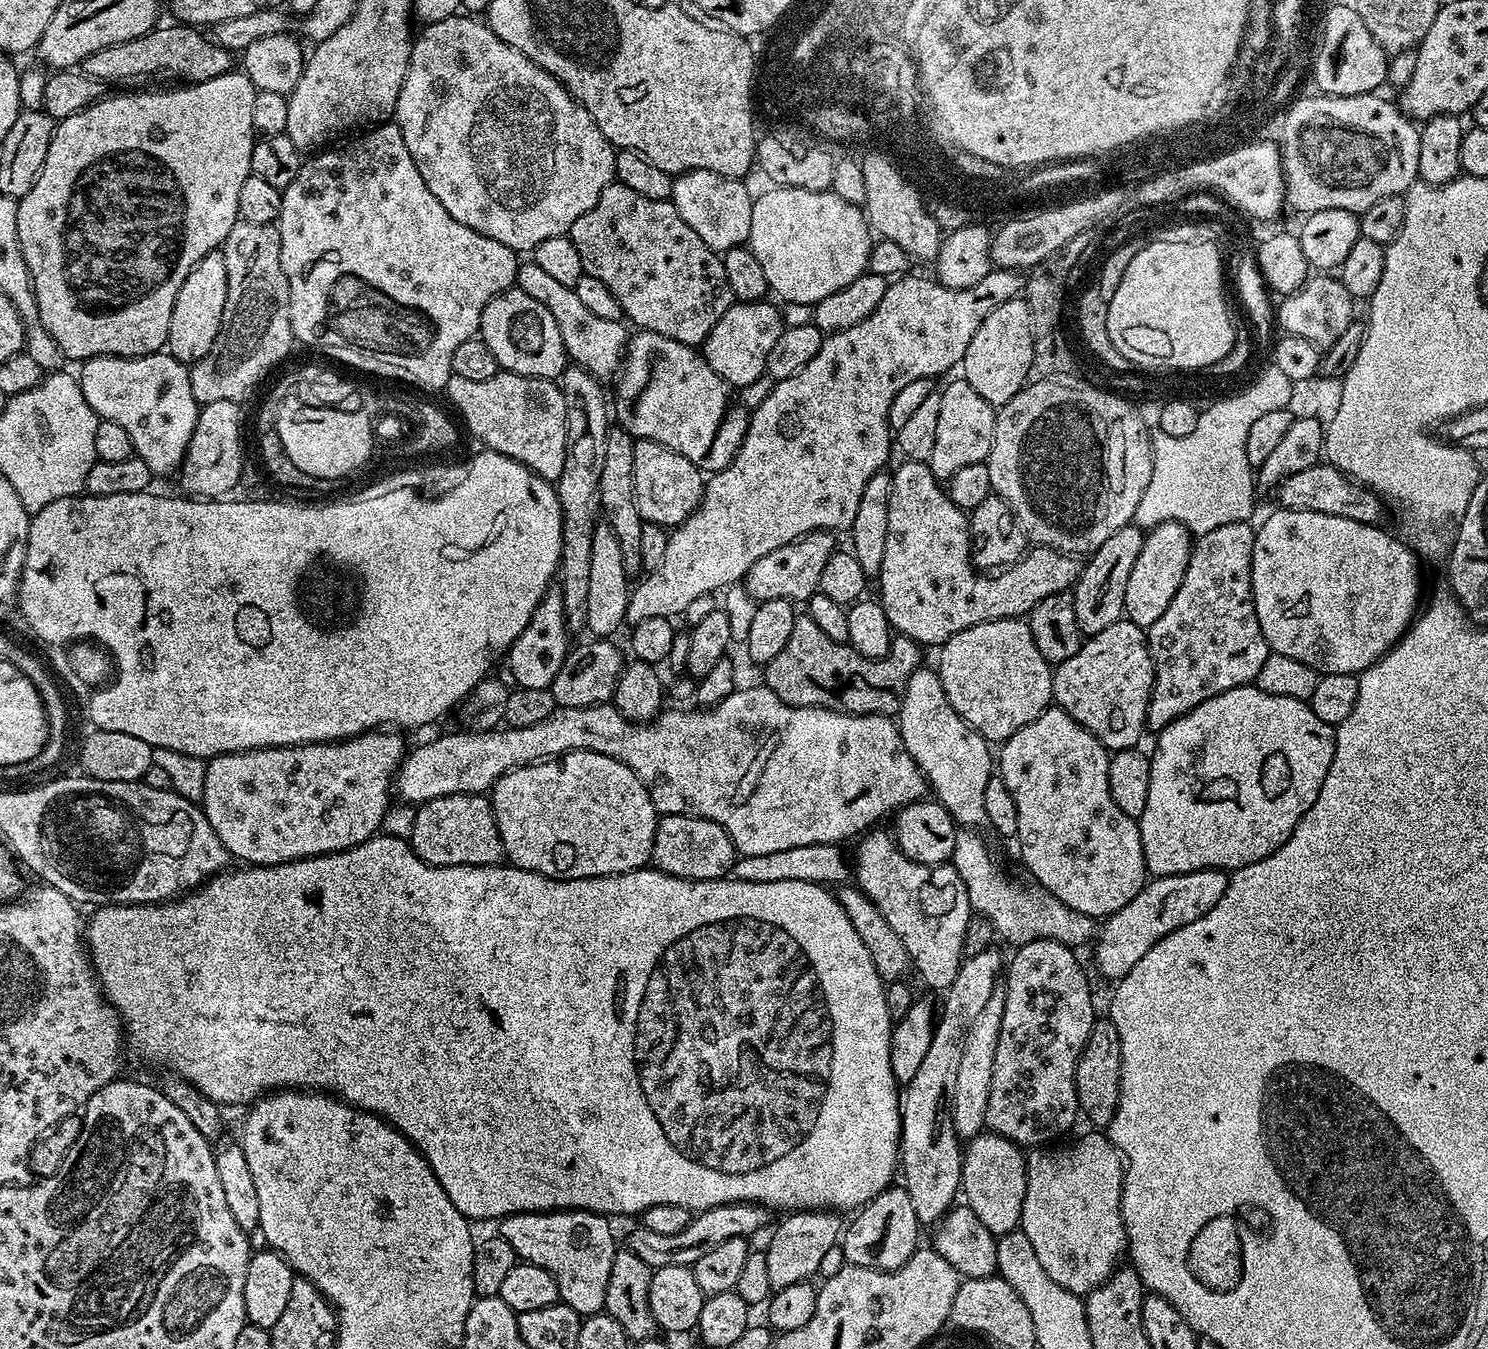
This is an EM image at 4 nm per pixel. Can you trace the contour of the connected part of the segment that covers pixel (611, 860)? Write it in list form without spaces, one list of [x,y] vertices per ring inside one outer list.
[[[565,752],[563,756],[549,758],[534,764],[524,764],[520,768],[510,770],[490,789],[492,809],[498,822],[500,837],[504,843],[504,855],[507,863],[514,868],[521,868],[527,872],[537,872],[548,876],[551,880],[577,880],[578,878],[594,878],[595,876],[617,876],[623,872],[633,872],[645,867],[651,861],[654,834],[658,813],[646,786],[622,762],[610,758],[606,754],[597,752]]]

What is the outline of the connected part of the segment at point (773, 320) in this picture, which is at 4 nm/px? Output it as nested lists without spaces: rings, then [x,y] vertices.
[[[767,299],[733,302],[730,310],[726,310],[726,314],[714,322],[714,330],[710,330],[703,342],[705,362],[733,389],[750,386],[750,382],[758,382],[758,378],[765,376],[768,371],[766,358],[770,358],[774,342],[778,342],[785,330],[785,321],[780,321],[775,306],[768,303]]]

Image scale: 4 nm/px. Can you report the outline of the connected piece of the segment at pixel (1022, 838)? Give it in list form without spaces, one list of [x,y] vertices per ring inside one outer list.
[[[1050,706],[1034,722],[1026,722],[1022,730],[1015,732],[1008,740],[1003,741],[1001,752],[998,752],[998,776],[1006,782],[1006,790],[1014,794],[1014,806],[1018,806],[1018,830],[1014,837],[1015,843],[1020,843],[1020,856],[1028,867],[1028,872],[1033,876],[1035,883],[1049,892],[1058,902],[1070,906],[1070,910],[1078,910],[1078,914],[1086,914],[1093,918],[1107,918],[1113,916],[1122,906],[1130,902],[1144,889],[1146,877],[1149,875],[1148,867],[1144,865],[1144,851],[1142,850],[1142,838],[1140,837],[1139,823],[1133,817],[1122,814],[1118,806],[1114,806],[1114,798],[1110,794],[1110,778],[1108,777],[1108,761],[1110,759],[1109,749],[1094,738],[1084,729],[1078,721],[1070,718],[1058,706]]]

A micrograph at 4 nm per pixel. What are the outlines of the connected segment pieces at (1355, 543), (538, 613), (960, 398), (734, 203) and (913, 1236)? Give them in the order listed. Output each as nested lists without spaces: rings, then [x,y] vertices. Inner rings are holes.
[[[1306,510],[1275,511],[1258,524],[1252,555],[1254,606],[1269,649],[1306,662],[1317,674],[1365,672],[1403,638],[1418,615],[1422,599],[1417,553],[1376,524]]]
[[[553,586],[538,602],[526,630],[518,634],[511,648],[506,653],[506,665],[512,671],[515,687],[531,689],[551,689],[554,678],[562,666],[562,662],[570,651],[570,633],[564,624],[564,607],[559,587]]]
[[[963,378],[949,382],[940,392],[942,407],[938,413],[938,431],[934,438],[934,454],[926,461],[936,479],[946,482],[962,466],[983,464],[990,454],[990,442],[994,438],[994,422],[997,409],[974,390]]]
[[[710,170],[682,172],[673,179],[672,204],[680,211],[690,230],[694,230],[694,234],[698,234],[698,238],[717,254],[747,241],[754,196],[748,193],[744,183],[743,179],[714,174]]]
[[[889,1186],[859,1209],[855,1216],[856,1220],[849,1224],[847,1221],[842,1232],[842,1251],[847,1263],[879,1272],[893,1272],[914,1255],[921,1243],[922,1226],[918,1222],[918,1214],[914,1214],[910,1194],[902,1186]]]

